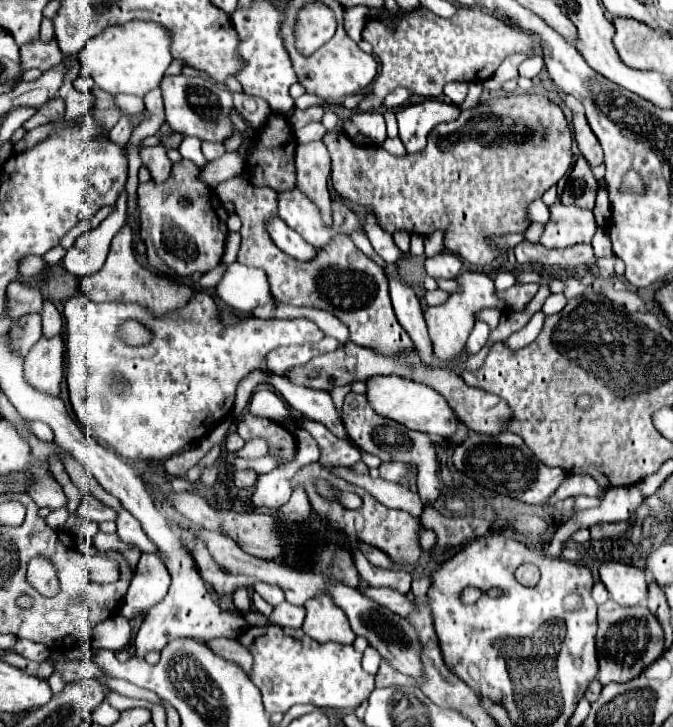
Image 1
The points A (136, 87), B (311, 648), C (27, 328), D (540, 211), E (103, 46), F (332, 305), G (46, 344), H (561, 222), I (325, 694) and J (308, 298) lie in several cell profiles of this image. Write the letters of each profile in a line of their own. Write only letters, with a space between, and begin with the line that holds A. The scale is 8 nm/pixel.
A E
B I
C
D
F J
G
H

